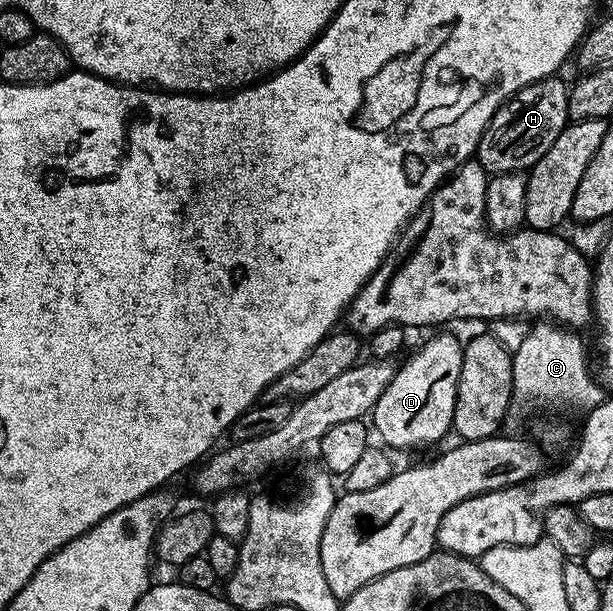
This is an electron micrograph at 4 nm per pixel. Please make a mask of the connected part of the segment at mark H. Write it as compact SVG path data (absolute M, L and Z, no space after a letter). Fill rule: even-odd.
M553 75L522 87L492 116L474 154L475 160L489 175L527 171L550 151L550 143L554 143L569 124L569 86L563 85L560 79Z

